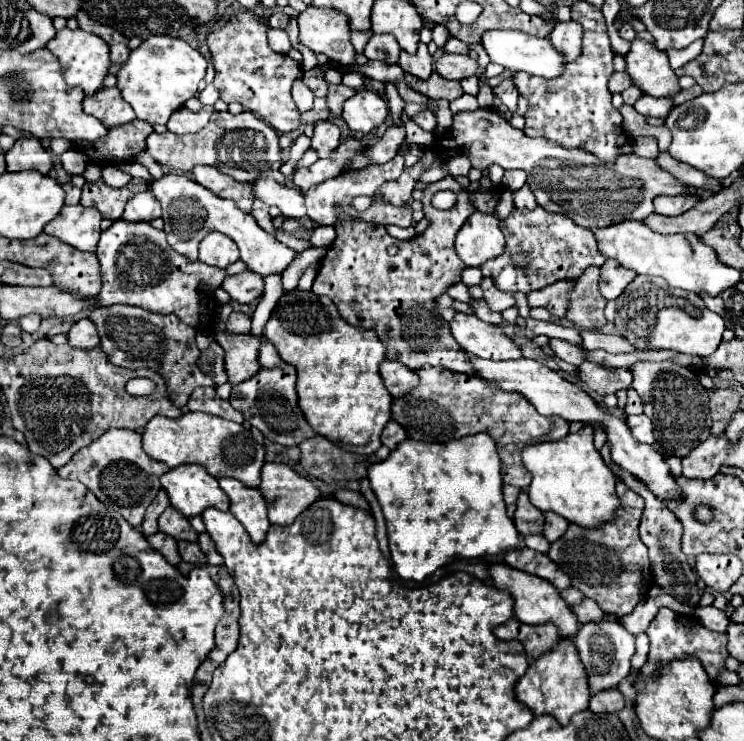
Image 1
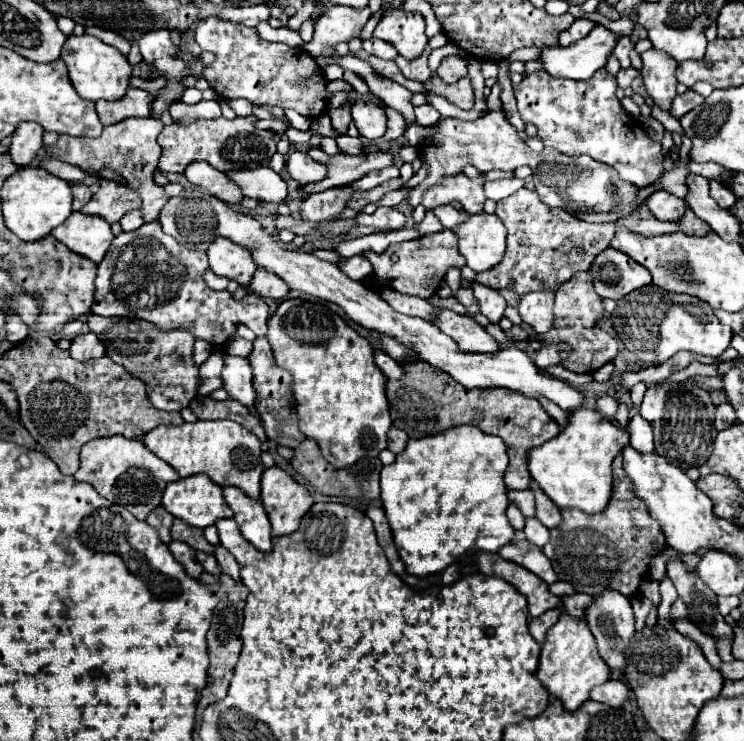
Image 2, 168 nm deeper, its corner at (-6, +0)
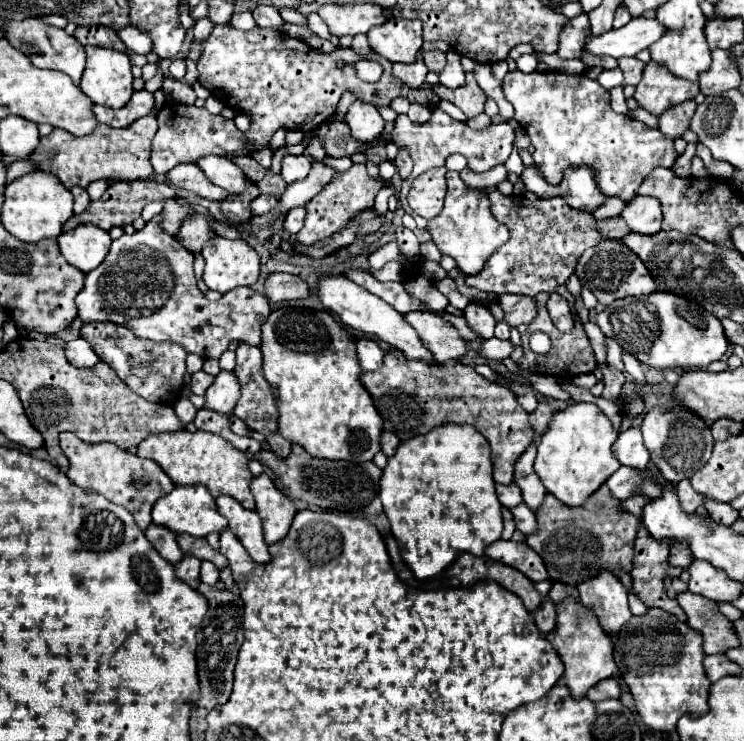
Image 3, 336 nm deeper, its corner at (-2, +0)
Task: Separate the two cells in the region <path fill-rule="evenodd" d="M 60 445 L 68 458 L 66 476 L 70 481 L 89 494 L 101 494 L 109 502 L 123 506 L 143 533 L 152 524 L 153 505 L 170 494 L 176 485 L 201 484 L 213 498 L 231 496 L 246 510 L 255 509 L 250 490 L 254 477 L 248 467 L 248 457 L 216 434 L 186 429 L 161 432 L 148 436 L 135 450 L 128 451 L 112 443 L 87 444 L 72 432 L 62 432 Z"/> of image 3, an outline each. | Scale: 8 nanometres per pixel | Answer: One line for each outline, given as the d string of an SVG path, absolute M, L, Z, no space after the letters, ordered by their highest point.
M186 429L161 432L148 436L136 447L135 452L139 458L153 460L159 464L177 486L201 484L213 498L231 496L246 510L255 509L255 499L250 490L250 483L254 477L248 467L248 457L216 434L201 430L188 432Z
M62 432L60 445L68 458L66 476L89 494L101 494L132 514L138 528L145 533L152 524L152 509L157 500L170 494L176 484L153 460L139 458L135 450L128 451L112 443L87 444L72 432Z

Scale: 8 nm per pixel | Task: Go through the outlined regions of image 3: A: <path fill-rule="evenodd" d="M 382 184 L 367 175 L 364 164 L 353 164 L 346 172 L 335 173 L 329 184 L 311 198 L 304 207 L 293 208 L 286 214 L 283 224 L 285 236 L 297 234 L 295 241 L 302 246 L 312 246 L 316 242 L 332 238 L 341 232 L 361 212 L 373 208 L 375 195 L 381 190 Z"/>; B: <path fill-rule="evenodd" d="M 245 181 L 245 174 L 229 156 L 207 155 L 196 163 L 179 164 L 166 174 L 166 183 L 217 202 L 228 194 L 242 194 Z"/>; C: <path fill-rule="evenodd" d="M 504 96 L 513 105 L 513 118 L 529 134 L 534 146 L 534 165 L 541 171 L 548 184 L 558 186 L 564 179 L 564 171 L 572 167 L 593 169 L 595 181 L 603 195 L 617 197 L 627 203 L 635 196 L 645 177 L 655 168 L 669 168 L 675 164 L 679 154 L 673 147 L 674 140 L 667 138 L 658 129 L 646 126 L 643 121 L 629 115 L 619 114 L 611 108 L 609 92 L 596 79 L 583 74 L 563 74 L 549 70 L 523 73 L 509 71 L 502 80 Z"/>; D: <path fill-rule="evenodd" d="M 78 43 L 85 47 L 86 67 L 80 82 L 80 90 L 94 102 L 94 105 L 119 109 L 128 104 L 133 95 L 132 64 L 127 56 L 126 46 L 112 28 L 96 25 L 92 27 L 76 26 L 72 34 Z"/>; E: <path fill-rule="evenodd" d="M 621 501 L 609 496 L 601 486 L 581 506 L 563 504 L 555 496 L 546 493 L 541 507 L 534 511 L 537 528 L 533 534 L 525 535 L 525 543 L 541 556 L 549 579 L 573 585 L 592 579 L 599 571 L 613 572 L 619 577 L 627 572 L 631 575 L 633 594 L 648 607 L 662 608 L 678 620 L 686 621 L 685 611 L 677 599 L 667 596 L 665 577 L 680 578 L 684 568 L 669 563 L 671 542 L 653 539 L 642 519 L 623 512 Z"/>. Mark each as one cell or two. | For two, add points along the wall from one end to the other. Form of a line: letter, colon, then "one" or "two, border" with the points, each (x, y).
A: two, border (304, 206), (303, 224), (297, 233)
B: two, border (195, 164), (211, 181), (228, 193)
C: one
D: two, border (85, 47), (87, 45), (96, 45), (111, 47), (123, 52)
E: two, border (643, 526), (635, 534), (631, 567), (628, 572)

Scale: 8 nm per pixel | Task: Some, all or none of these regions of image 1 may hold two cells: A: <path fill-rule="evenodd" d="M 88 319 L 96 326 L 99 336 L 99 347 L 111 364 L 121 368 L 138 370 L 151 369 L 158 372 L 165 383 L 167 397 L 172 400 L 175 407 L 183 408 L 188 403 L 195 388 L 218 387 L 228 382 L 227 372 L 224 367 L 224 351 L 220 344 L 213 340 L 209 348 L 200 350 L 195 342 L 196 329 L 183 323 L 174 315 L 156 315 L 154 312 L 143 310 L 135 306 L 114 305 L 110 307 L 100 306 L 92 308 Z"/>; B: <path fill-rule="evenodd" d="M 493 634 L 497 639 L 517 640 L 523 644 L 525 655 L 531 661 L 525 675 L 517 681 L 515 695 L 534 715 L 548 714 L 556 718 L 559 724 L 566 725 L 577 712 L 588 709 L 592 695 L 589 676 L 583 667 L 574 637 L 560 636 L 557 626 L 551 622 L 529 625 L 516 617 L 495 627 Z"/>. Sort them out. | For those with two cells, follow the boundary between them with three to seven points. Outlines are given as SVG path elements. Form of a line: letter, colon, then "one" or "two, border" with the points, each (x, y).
A: two, border (200, 350), (196, 365), (212, 379), (214, 386)
B: two, border (560, 636), (550, 648), (531, 660)

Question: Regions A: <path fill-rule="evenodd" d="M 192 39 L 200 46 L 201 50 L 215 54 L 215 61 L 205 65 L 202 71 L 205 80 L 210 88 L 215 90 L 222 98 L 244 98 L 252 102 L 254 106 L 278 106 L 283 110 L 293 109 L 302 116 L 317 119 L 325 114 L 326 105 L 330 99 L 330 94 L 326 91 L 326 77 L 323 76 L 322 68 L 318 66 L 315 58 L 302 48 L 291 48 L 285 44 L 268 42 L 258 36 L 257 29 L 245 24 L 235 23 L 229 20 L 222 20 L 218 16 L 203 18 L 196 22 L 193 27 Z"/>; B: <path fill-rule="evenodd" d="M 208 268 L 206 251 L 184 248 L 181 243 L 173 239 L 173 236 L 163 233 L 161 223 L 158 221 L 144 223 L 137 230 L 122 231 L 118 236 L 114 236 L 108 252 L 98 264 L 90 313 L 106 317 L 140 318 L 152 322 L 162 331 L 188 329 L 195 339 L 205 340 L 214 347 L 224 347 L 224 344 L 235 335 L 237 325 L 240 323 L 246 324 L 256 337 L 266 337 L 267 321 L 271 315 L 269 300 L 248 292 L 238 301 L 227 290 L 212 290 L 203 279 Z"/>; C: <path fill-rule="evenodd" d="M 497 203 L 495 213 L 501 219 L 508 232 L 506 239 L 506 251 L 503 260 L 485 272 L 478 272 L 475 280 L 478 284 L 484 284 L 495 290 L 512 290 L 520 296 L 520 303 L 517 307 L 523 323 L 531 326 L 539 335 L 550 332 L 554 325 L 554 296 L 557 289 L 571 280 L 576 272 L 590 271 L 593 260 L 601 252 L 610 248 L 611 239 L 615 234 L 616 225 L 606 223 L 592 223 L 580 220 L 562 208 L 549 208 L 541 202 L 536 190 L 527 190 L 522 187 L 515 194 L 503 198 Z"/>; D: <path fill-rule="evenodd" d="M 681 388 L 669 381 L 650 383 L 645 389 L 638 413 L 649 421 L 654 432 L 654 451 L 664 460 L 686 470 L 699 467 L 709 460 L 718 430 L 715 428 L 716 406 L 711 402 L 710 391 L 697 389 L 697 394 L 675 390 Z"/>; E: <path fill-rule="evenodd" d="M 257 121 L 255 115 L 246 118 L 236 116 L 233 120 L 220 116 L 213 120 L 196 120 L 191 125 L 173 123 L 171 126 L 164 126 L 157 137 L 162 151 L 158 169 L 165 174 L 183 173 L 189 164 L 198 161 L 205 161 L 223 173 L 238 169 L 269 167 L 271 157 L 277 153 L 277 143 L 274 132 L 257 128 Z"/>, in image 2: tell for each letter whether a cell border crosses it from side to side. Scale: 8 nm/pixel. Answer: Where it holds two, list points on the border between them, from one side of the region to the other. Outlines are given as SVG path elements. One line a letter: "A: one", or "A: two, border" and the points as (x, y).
A: one
B: one
C: two, border (553, 293), (550, 290), (536, 290), (529, 291), (520, 297)
D: one
E: one

